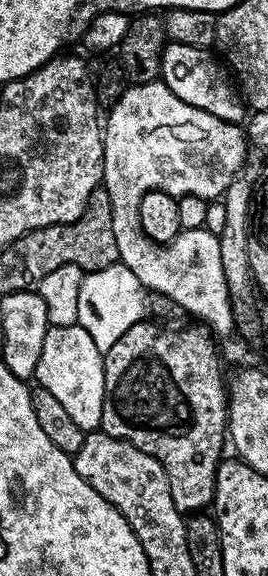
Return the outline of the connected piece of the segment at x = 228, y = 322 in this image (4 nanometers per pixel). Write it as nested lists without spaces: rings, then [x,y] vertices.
[[[159,80],[157,82],[144,82],[141,84],[127,85],[126,90],[113,103],[114,106],[110,110],[110,115],[104,118],[104,133],[102,135],[102,143],[104,144],[104,156],[108,160],[108,177],[103,179],[102,188],[108,192],[109,200],[112,205],[112,232],[115,233],[116,248],[118,252],[119,262],[123,266],[131,269],[135,273],[136,278],[140,280],[143,289],[155,294],[163,294],[169,299],[176,301],[181,307],[185,308],[189,315],[204,323],[215,335],[226,334],[229,330],[235,329],[234,312],[230,303],[230,292],[228,290],[228,280],[224,278],[224,264],[220,264],[220,244],[218,243],[218,235],[205,228],[198,230],[183,230],[181,234],[177,234],[171,242],[156,242],[148,237],[140,223],[139,204],[140,200],[147,195],[148,191],[164,191],[174,197],[182,197],[194,195],[205,201],[219,199],[225,193],[228,184],[232,184],[232,180],[239,177],[243,173],[242,165],[246,162],[246,150],[248,151],[247,131],[243,129],[237,122],[225,122],[216,116],[212,116],[208,112],[204,112],[200,108],[192,108],[192,104],[184,104],[184,100],[180,100],[180,96],[176,96],[176,92],[172,92],[172,88],[168,88],[166,83]]]

